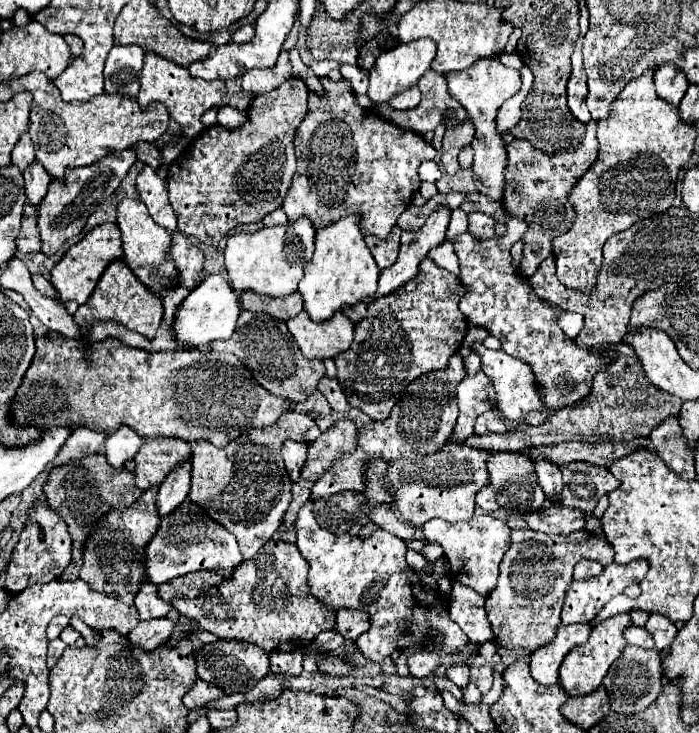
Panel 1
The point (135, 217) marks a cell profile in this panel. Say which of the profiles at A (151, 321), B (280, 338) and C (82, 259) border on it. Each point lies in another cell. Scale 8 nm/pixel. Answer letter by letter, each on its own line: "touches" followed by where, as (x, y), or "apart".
A: touches (140, 279)
B: apart
C: touches (120, 238)

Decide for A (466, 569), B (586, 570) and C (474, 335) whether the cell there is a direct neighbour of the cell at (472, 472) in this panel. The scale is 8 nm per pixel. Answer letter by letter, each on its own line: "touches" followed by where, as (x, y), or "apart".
A: touches (447, 521)
B: apart
C: apart

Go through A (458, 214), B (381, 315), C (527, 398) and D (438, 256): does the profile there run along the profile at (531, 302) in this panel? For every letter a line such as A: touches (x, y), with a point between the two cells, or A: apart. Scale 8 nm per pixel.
A: touches (459, 234)
B: touches (459, 301)
C: touches (535, 379)
D: touches (457, 257)

